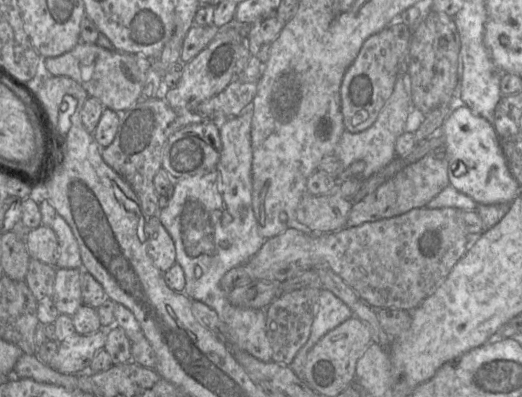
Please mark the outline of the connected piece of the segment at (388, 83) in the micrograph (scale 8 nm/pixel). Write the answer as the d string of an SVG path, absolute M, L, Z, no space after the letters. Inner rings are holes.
M390 27L370 36L363 43L359 54L346 70L340 87L340 109L345 130L358 133L368 129L377 119L391 96L398 78L398 57Z

